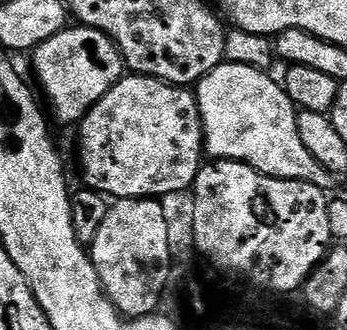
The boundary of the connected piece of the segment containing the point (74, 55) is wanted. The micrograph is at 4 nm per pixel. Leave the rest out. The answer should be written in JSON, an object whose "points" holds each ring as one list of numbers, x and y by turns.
{"points":[[70,25,55,33,31,52,33,71,53,106,52,118,61,123,80,124,82,117,126,74,121,51,109,36,94,27]]}

